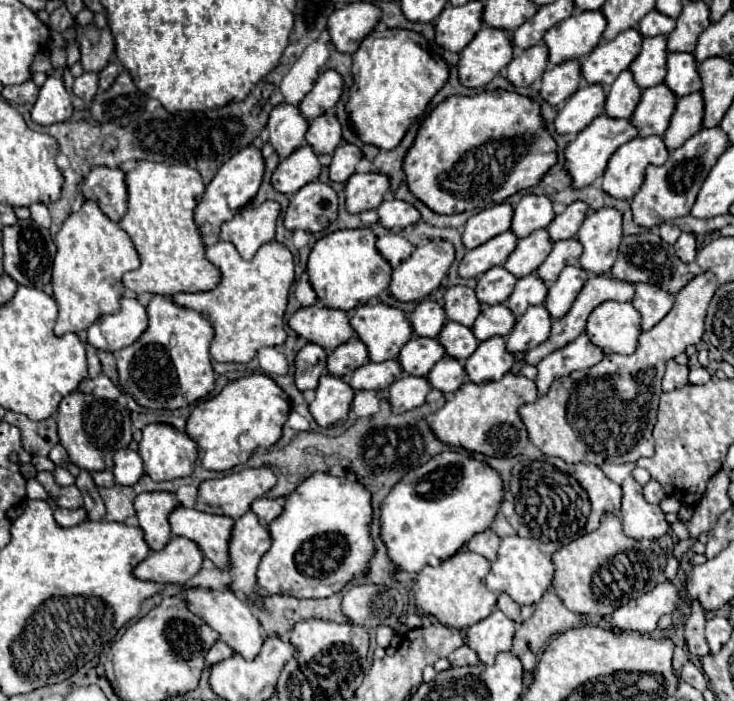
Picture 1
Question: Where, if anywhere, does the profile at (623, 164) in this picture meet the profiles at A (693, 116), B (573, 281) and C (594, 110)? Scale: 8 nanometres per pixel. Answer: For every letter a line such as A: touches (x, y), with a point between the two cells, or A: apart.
A: touches (665, 144)
B: apart
C: apart

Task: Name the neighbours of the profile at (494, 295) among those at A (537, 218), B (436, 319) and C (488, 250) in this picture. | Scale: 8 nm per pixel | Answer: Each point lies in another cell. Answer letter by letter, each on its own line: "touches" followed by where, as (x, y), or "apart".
A: apart
B: apart
C: touches (490, 268)

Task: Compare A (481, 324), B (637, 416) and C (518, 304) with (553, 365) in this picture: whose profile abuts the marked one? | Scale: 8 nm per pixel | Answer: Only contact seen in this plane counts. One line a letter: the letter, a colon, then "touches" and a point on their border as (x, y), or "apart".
A: apart
B: touches (571, 372)
C: apart

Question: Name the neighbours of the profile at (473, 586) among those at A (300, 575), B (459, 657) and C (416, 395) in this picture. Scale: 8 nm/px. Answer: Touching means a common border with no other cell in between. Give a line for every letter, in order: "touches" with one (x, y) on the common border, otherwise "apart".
A: apart
B: apart
C: apart

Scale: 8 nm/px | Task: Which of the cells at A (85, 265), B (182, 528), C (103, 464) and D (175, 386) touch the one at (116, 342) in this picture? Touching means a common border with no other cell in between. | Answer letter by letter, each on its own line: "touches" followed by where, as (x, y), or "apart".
A: touches (105, 314)
B: apart
C: apart
D: touches (141, 333)

